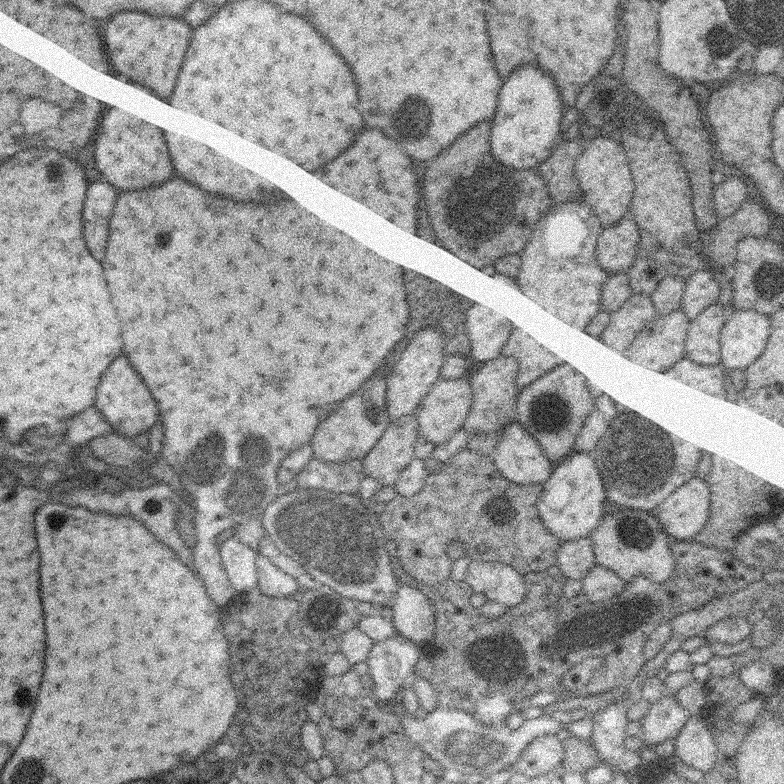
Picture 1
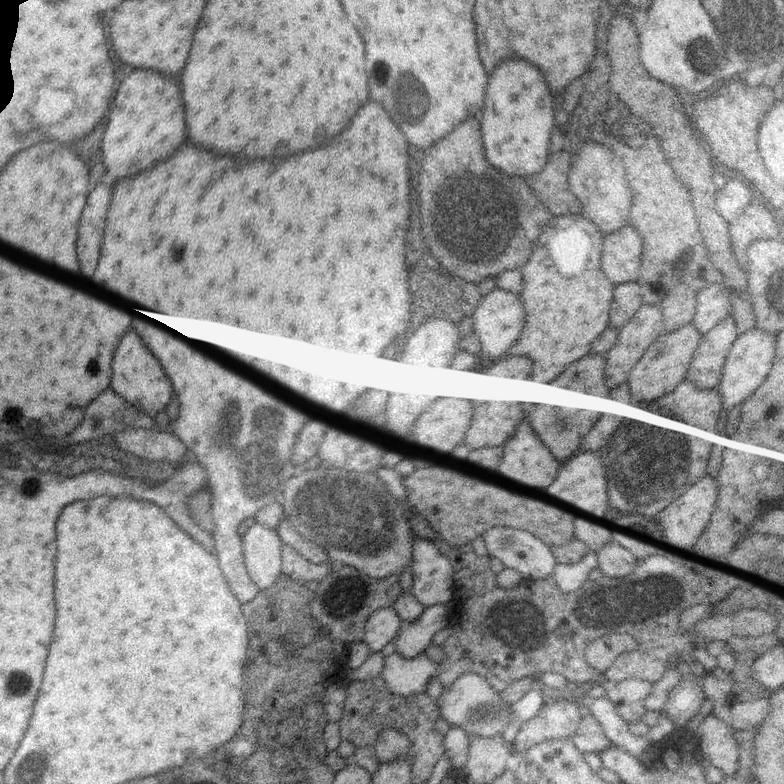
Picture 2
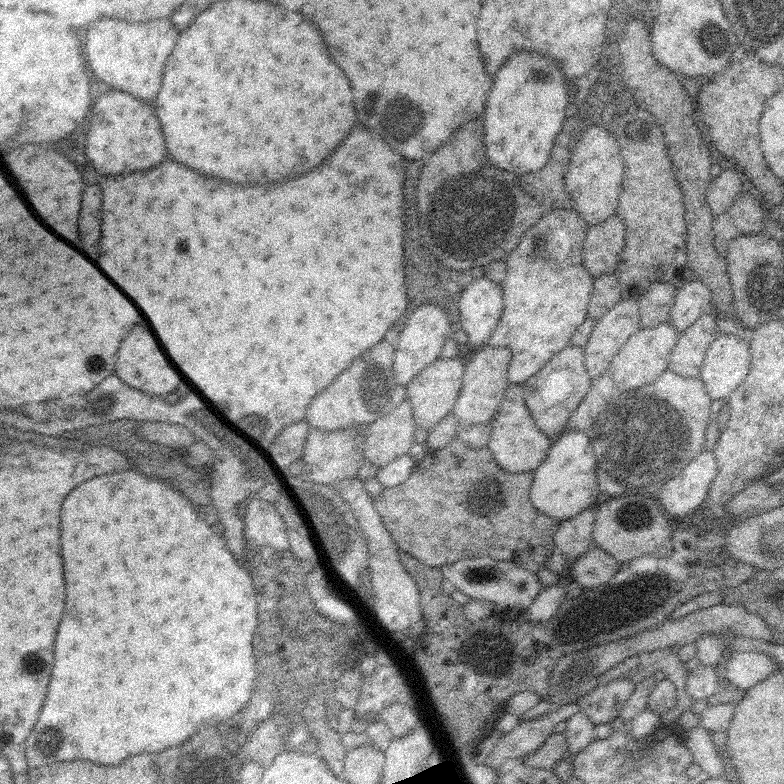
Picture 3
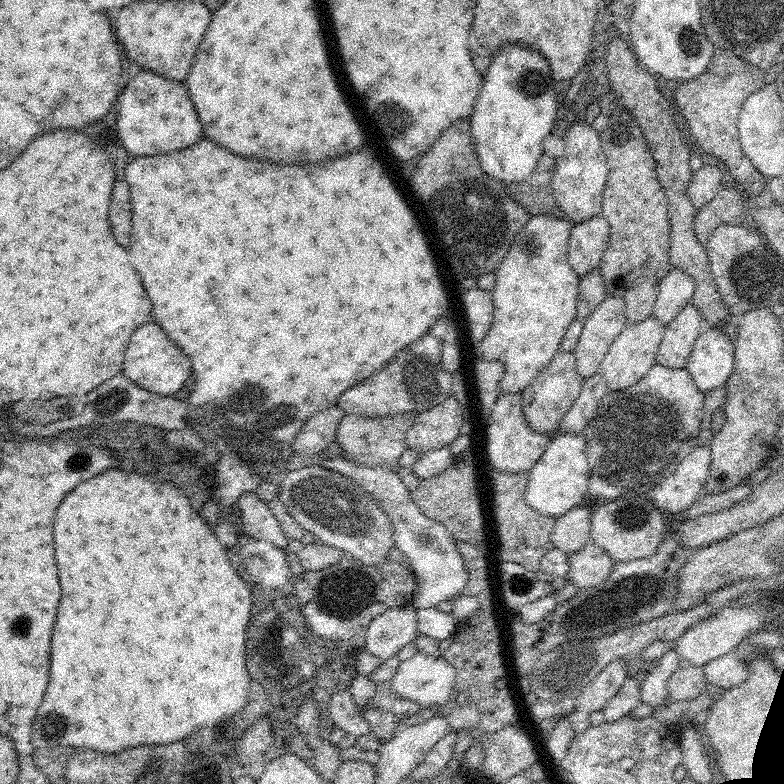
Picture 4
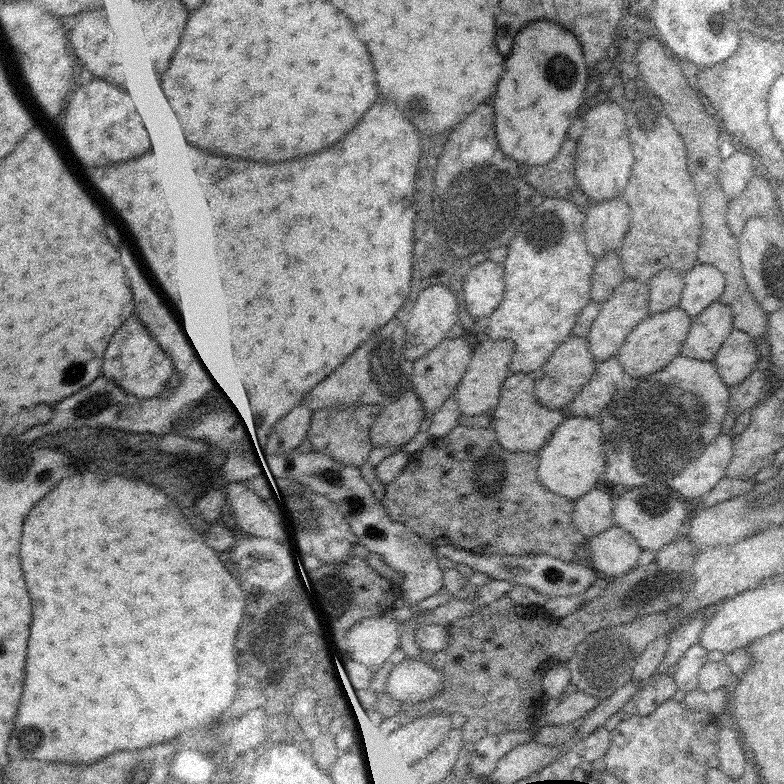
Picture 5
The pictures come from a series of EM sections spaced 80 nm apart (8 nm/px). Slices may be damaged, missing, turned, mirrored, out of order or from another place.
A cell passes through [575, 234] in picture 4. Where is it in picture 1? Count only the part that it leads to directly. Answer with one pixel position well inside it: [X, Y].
[618, 245]

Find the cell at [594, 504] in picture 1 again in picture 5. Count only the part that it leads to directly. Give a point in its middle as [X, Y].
[572, 463]

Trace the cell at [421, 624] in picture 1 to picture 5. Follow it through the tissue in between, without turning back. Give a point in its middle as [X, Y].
[403, 551]

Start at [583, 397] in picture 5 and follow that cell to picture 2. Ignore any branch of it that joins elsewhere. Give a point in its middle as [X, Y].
[598, 438]

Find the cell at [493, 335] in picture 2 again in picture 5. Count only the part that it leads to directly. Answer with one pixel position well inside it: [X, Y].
[484, 286]

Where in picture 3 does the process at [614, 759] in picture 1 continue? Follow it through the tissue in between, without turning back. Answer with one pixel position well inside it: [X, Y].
[603, 705]

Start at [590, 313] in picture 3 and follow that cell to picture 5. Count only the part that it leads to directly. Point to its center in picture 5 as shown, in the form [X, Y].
[608, 277]

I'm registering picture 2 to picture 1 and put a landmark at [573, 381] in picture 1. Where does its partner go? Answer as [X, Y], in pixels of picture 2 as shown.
[592, 377]

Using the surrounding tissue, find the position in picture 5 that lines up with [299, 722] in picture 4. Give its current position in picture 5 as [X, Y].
[294, 718]

